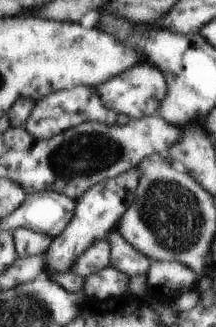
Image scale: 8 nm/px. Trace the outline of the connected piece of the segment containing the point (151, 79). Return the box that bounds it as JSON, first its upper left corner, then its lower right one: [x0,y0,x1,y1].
[93,60,166,119]

